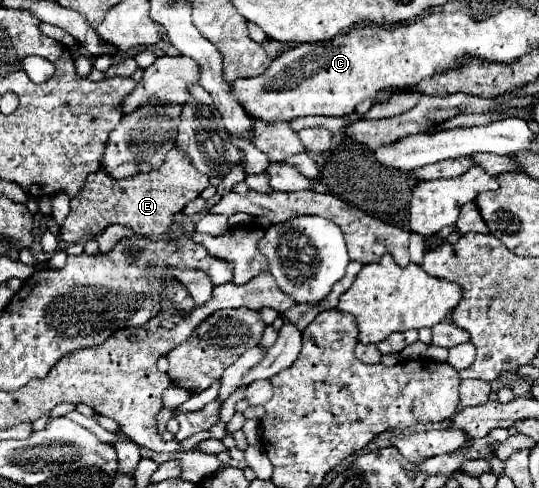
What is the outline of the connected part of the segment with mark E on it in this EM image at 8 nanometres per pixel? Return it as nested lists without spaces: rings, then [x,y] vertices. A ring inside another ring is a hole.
[[[174,146],[160,168],[150,172],[140,172],[136,176],[116,180],[106,170],[98,170],[90,174],[78,192],[70,200],[70,212],[62,224],[62,240],[68,244],[78,242],[82,236],[96,236],[108,224],[122,224],[130,226],[140,236],[160,236],[170,230],[174,224],[174,214],[180,212],[188,202],[196,200],[200,192],[208,186],[208,176],[198,172],[192,164],[190,156]]]

